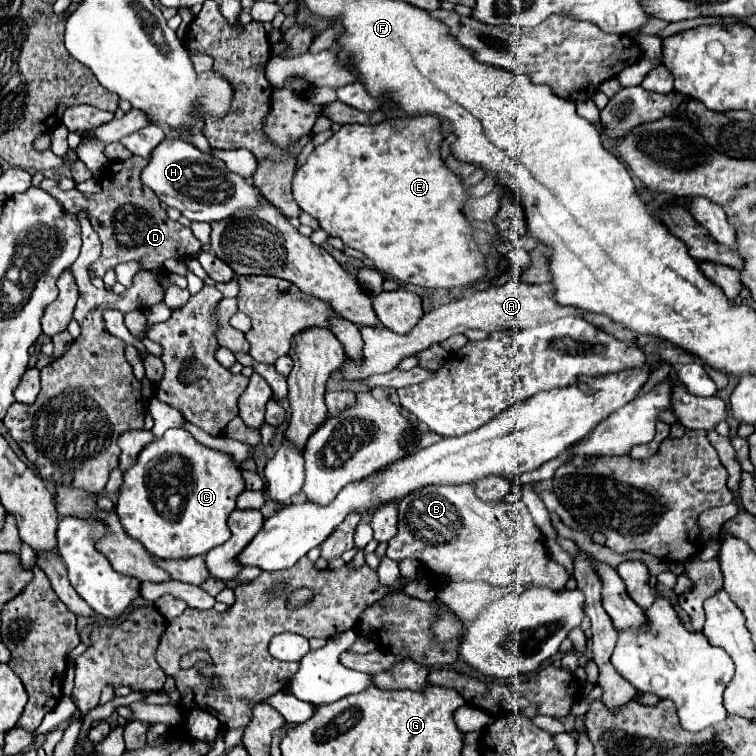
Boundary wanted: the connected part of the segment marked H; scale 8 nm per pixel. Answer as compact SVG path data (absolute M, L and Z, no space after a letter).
M166 138L152 152L152 158L142 172L142 182L156 190L166 206L174 206L186 218L202 222L228 220L238 210L258 208L262 200L268 202L248 178L230 172L222 160L200 152L194 144L180 138Z

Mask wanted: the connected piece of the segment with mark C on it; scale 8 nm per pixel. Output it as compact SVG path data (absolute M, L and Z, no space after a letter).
M170 428L162 438L154 438L144 446L136 464L124 472L116 514L126 532L136 538L152 556L158 558L190 558L206 554L210 548L224 544L230 538L228 516L236 508L236 498L244 492L244 480L234 458L226 452L202 446L188 430Z

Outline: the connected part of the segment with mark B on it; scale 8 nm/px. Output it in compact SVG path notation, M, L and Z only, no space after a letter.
M474 484L424 486L402 498L398 502L398 536L388 542L386 556L396 562L402 558L420 560L430 570L434 586L442 586L444 582L480 580L492 586L528 582L532 586L548 586L552 590L562 590L570 578L568 570L548 556L544 536L522 502L484 502L474 494Z

